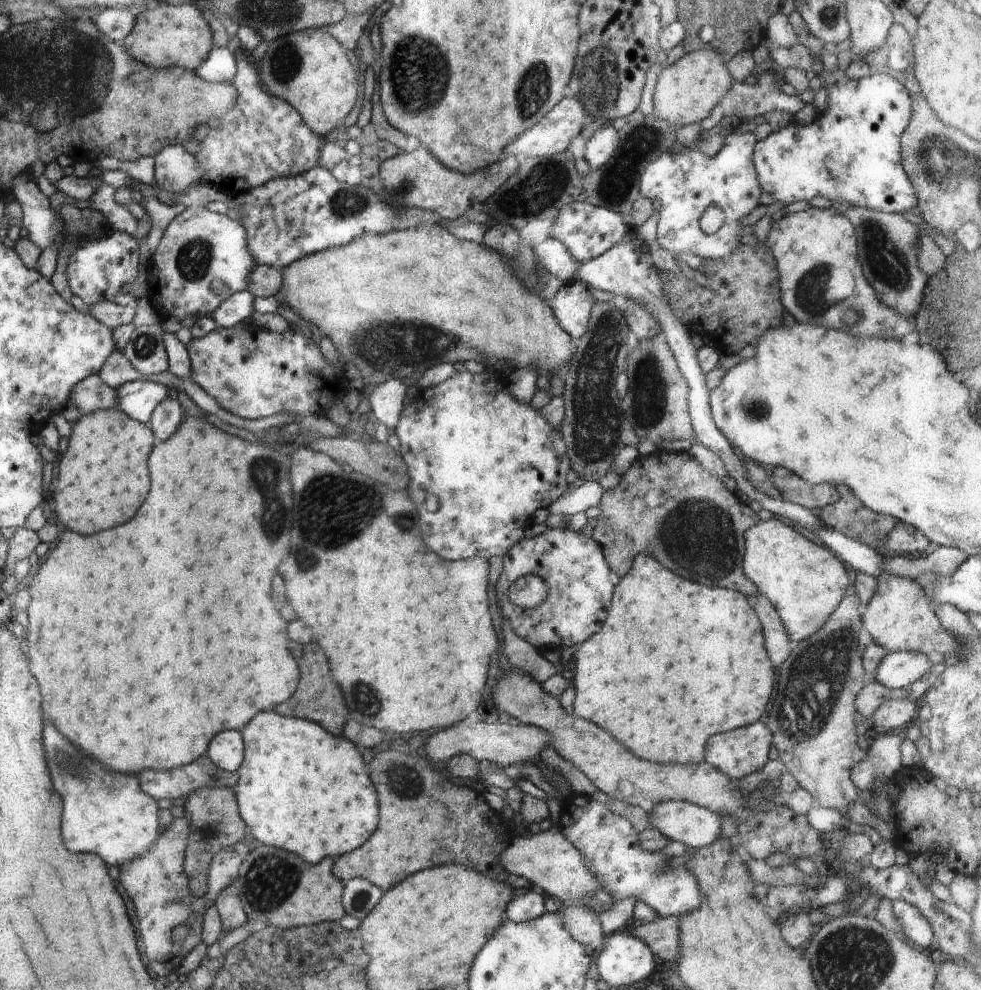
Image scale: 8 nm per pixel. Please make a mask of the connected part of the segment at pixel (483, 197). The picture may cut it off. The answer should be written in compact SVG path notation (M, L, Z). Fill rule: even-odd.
M419 148L414 152L400 152L397 156L382 162L379 174L384 195L382 204L397 211L406 207L438 212L451 220L470 211L473 203L483 203L518 170L520 163L515 156L501 158L496 164L484 166L474 174L459 174L443 166L427 149Z

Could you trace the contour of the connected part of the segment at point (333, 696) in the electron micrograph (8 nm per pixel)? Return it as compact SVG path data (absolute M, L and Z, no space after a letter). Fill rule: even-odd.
M318 644L304 646L304 656L300 662L300 674L302 676L300 676L299 686L294 695L290 700L274 706L274 712L286 714L288 717L310 720L310 722L324 728L328 734L342 737L346 722L349 719L348 708L346 708L341 689L330 678L326 656Z

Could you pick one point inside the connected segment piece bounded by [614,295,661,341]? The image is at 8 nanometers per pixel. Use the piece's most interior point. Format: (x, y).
(642, 326)

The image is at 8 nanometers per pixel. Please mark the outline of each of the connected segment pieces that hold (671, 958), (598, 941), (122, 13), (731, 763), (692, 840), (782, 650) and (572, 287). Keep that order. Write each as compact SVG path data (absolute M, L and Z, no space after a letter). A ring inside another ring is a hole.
M676 916L659 917L634 928L629 936L643 941L664 965L675 966L679 956L679 920Z
M589 906L576 908L564 907L559 914L565 930L584 947L590 946L594 952L600 952L604 937L598 912L591 910Z
M104 9L92 18L92 22L101 29L103 35L122 46L124 38L134 27L135 15L123 9Z
M762 722L738 728L734 732L710 736L706 742L706 762L712 764L720 774L732 781L740 780L749 774L756 773L766 766L772 745L770 730Z
M685 801L656 804L650 814L650 826L662 832L669 841L678 841L700 850L718 840L721 816L718 813Z
M759 593L756 604L752 604L752 606L754 606L753 610L756 610L756 614L762 622L766 650L770 654L770 660L774 662L774 666L780 666L792 650L790 650L790 640L786 636L786 630L780 622L778 612L774 610L774 606L770 604L768 598Z
M575 280L564 284L550 302L556 321L572 339L580 338L588 329L591 311L596 302L591 291L582 282Z

